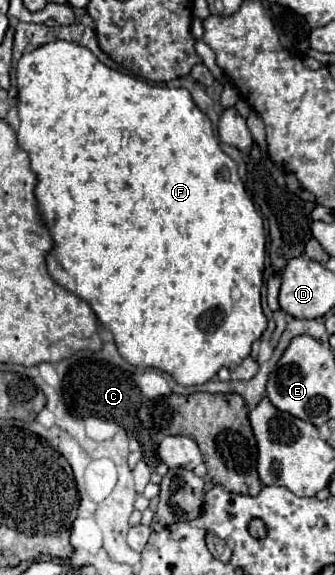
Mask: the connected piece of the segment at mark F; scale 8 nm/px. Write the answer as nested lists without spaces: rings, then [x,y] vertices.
[[[51,41],[47,45],[41,45],[37,49],[33,49],[31,53],[23,53],[23,57],[19,59],[17,63],[17,89],[19,89],[19,119],[21,119],[21,125],[17,129],[17,139],[19,139],[19,147],[25,149],[29,153],[29,159],[31,159],[31,169],[37,173],[37,187],[35,187],[35,195],[37,195],[37,201],[39,201],[39,209],[41,209],[41,215],[43,215],[43,221],[47,223],[47,227],[51,229],[51,237],[55,241],[55,247],[53,251],[47,255],[47,269],[49,269],[49,275],[55,279],[57,285],[61,285],[63,289],[71,291],[73,295],[85,299],[91,309],[95,311],[97,319],[101,321],[101,325],[105,325],[113,337],[115,337],[115,345],[121,353],[121,357],[125,361],[129,361],[131,365],[139,367],[139,369],[161,369],[165,373],[169,373],[179,385],[199,385],[199,383],[207,383],[211,377],[215,377],[215,373],[221,369],[221,367],[229,367],[229,369],[235,369],[251,351],[251,343],[257,341],[263,331],[267,329],[267,317],[263,315],[261,306],[261,288],[264,285],[263,272],[265,263],[265,229],[263,229],[263,219],[259,217],[259,213],[255,211],[255,205],[251,201],[251,197],[247,195],[245,187],[243,187],[243,181],[239,179],[237,181],[237,163],[225,155],[213,135],[213,129],[211,129],[211,121],[207,119],[207,115],[203,111],[199,111],[199,107],[193,103],[191,99],[191,93],[187,89],[169,89],[166,85],[151,84],[143,79],[137,79],[133,75],[127,73],[121,73],[121,71],[113,71],[109,69],[107,65],[99,63],[99,59],[85,47],[77,45],[77,43],[69,43],[69,41]]]

